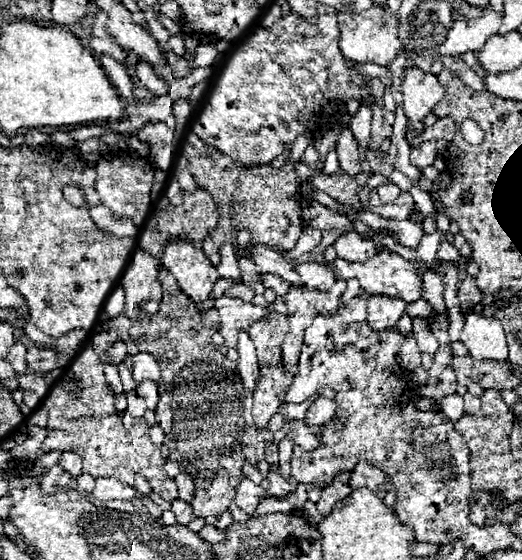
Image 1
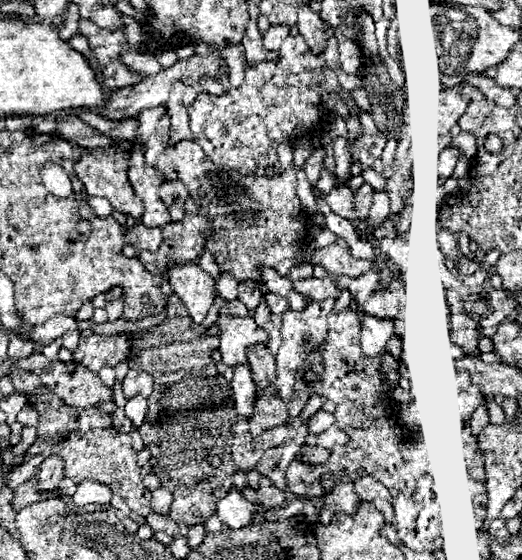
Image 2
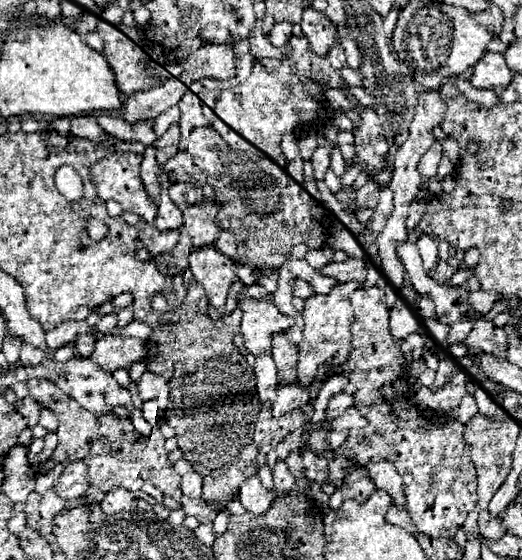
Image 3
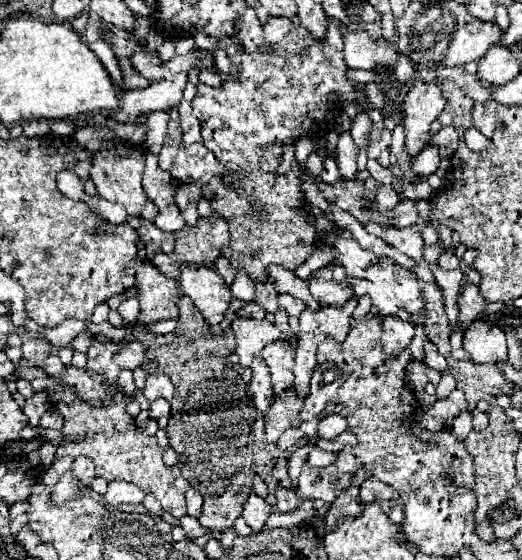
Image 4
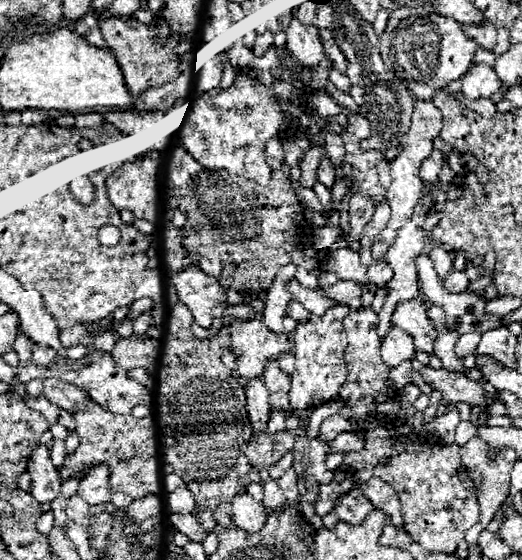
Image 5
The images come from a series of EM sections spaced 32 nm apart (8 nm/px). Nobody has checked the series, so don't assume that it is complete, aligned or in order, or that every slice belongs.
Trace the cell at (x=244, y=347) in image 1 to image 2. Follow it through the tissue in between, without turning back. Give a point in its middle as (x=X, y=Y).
(x=245, y=390)

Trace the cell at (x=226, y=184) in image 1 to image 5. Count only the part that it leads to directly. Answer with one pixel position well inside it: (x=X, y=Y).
(x=241, y=228)

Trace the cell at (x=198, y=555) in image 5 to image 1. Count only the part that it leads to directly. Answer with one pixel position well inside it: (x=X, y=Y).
(x=212, y=535)

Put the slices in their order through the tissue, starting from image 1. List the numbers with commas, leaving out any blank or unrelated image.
1, 4, 2, 3, 5

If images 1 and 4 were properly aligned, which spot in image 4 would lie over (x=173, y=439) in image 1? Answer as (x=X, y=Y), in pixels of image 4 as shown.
(x=184, y=456)

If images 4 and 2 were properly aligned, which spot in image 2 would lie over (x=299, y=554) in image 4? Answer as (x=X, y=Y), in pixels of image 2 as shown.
(x=289, y=550)

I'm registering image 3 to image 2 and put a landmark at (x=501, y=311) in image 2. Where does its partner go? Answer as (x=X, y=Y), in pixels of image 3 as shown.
(x=474, y=313)

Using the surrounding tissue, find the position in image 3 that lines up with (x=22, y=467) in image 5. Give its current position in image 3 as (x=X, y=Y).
(x=0, y=467)

